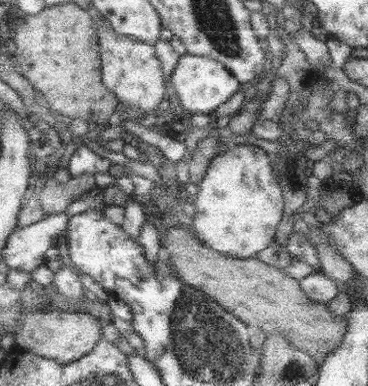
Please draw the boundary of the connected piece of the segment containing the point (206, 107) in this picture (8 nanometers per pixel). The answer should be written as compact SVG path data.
M189 53L181 56L179 66L173 73L172 81L183 106L188 112L212 116L215 115L217 108L225 105L226 102L241 92L240 89L243 84L222 62L218 62L214 58Z

